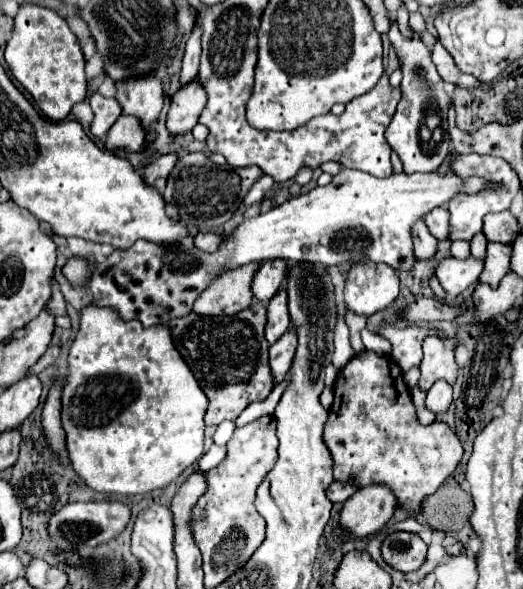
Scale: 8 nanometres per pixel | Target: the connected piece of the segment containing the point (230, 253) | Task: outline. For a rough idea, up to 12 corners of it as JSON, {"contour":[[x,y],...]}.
{"contour":[[340,169],[242,221],[114,249],[94,305],[144,327],[252,261],[412,271],[412,227],[482,177]]}

